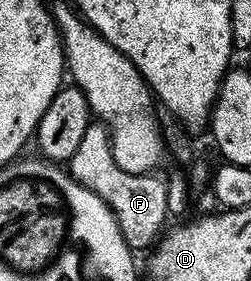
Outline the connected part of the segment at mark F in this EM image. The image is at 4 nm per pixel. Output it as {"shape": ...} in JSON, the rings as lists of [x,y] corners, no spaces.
{"shape":[[[89,123],[75,154],[67,161],[67,171],[83,186],[87,186],[87,190],[99,194],[99,198],[107,202],[107,206],[119,222],[119,230],[130,250],[138,250],[137,248],[149,250],[156,245],[166,227],[165,220],[167,221],[169,216],[166,181],[162,178],[160,180],[157,174],[128,173],[117,166],[112,156],[109,129],[105,124]]]}

